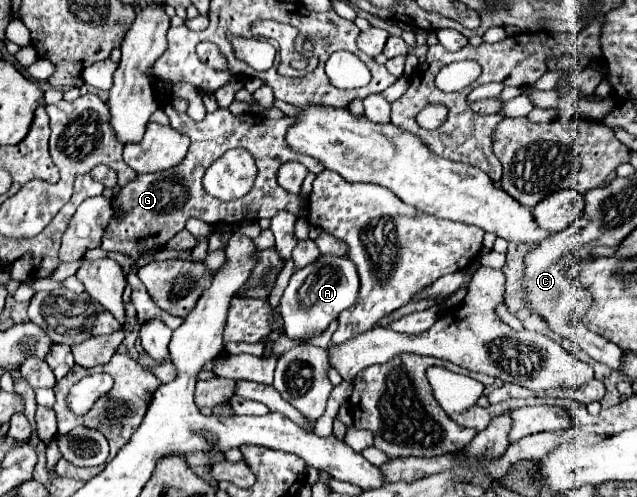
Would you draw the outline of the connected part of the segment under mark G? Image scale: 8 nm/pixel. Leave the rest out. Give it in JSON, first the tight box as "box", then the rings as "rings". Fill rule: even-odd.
{"box":[102,96,324,330],"rings":[[[160,96],[160,102],[162,102],[162,110],[170,118],[170,126],[190,138],[190,150],[176,168],[170,168],[164,172],[154,172],[154,174],[140,174],[136,180],[128,182],[120,190],[122,210],[126,216],[122,222],[108,222],[108,228],[104,228],[104,236],[102,236],[102,250],[120,252],[120,254],[126,254],[132,258],[132,272],[128,274],[128,284],[132,286],[132,304],[138,312],[138,324],[142,326],[148,320],[158,318],[158,320],[164,320],[164,324],[170,330],[176,330],[184,320],[176,318],[156,306],[156,302],[148,296],[148,290],[144,288],[142,280],[138,278],[138,270],[156,260],[156,254],[162,248],[166,248],[166,244],[172,240],[172,236],[176,232],[180,232],[184,228],[184,222],[188,218],[198,218],[206,224],[234,226],[234,224],[240,224],[246,220],[256,222],[260,218],[272,218],[280,210],[290,210],[296,216],[300,216],[300,198],[290,192],[284,192],[284,188],[278,186],[276,172],[284,162],[296,162],[296,160],[314,174],[320,174],[324,170],[324,166],[316,158],[298,154],[288,148],[288,144],[284,142],[286,128],[292,124],[292,120],[288,120],[288,118],[280,118],[280,120],[264,118],[262,120],[254,114],[234,116],[230,110],[216,110],[214,114],[208,114],[202,122],[192,122],[186,114],[178,114],[170,106],[168,98]],[[240,146],[246,148],[254,156],[256,166],[258,166],[258,180],[252,186],[250,194],[246,194],[244,198],[234,200],[234,202],[222,202],[222,200],[206,194],[200,180],[202,180],[206,168],[210,166],[210,162],[214,162],[226,150],[240,148]]]}

